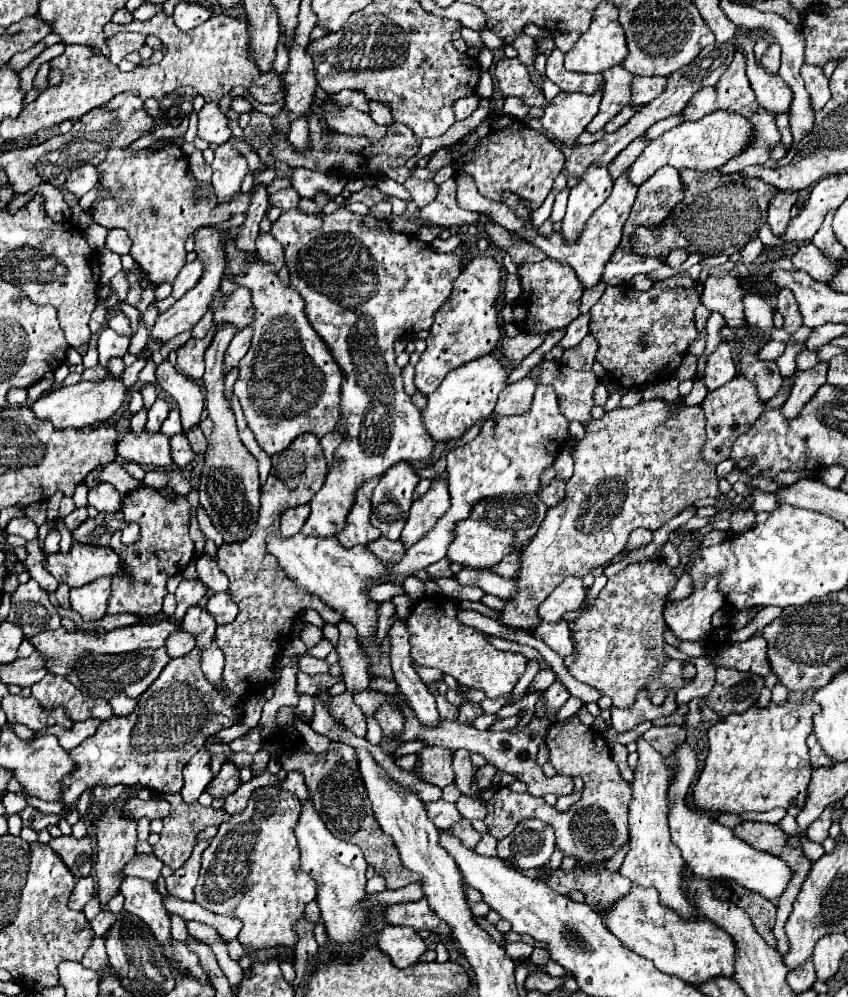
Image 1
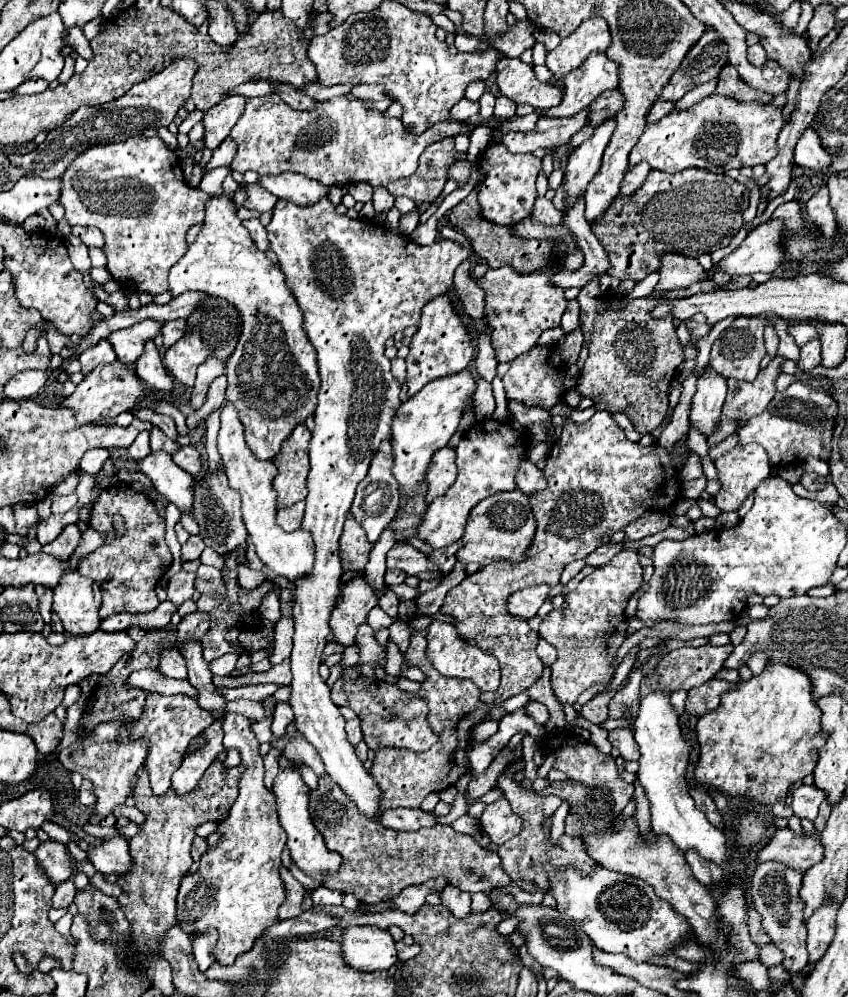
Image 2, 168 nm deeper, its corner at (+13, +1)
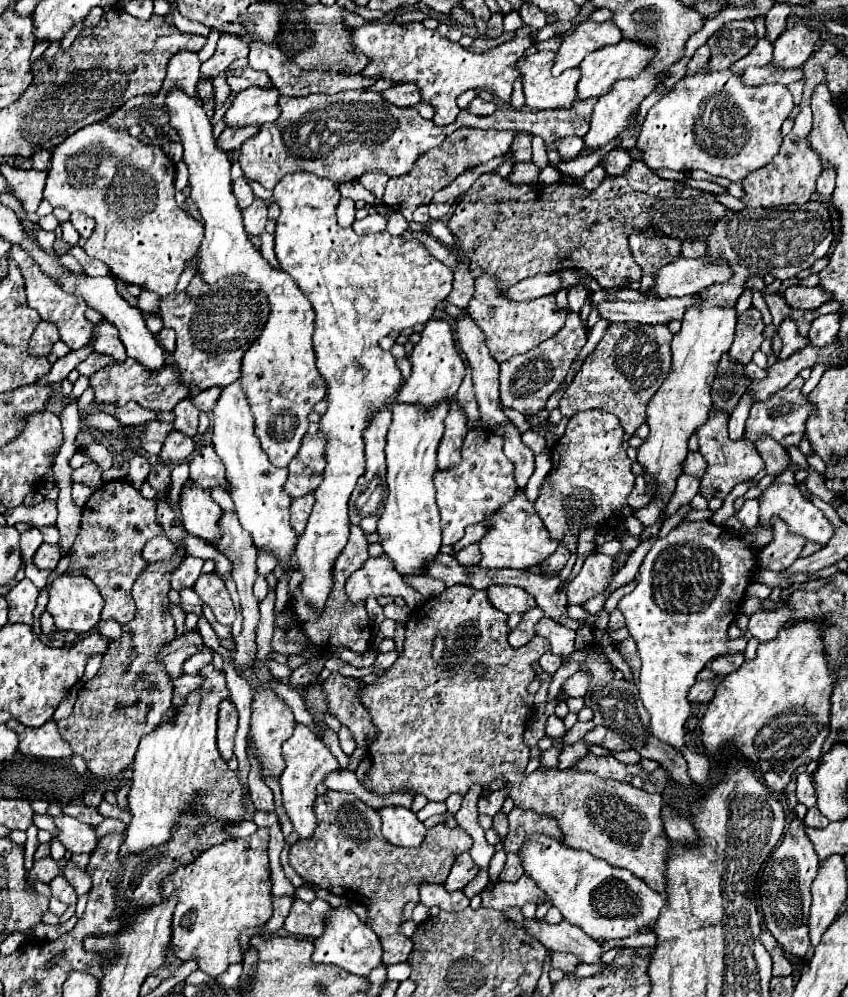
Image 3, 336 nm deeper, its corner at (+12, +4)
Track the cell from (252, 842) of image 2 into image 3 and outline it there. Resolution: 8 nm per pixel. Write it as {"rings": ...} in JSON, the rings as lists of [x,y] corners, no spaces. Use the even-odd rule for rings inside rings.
{"rings":[[[258,829],[252,839],[232,839],[226,843],[220,843],[208,851],[204,851],[198,859],[194,859],[190,865],[176,869],[170,877],[162,881],[162,895],[174,893],[178,897],[174,917],[172,917],[172,939],[170,939],[170,951],[180,959],[196,959],[198,967],[210,975],[218,977],[228,969],[232,963],[242,961],[242,951],[238,945],[238,935],[244,927],[256,927],[264,925],[272,917],[272,905],[270,905],[270,869],[268,869],[268,831]]]}

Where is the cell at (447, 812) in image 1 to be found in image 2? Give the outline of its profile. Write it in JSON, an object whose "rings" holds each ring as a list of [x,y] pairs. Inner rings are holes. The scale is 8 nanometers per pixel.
{"rings":[[[389,808],[385,810],[385,814],[381,814],[381,824],[391,830],[413,832],[437,824],[437,816],[421,808]]]}

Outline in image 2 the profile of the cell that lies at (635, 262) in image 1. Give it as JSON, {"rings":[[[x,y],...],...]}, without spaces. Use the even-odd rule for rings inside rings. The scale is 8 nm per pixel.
{"rings":[[[581,200],[581,206],[575,206],[575,210],[563,218],[563,224],[569,226],[573,230],[573,234],[577,234],[577,246],[584,255],[584,262],[579,270],[573,270],[573,272],[561,270],[553,276],[553,282],[557,282],[557,286],[561,286],[561,288],[585,286],[593,278],[607,274],[607,270],[611,268],[609,256],[607,256],[603,244],[591,232],[591,226],[585,222],[583,212],[585,212],[585,204]]]}

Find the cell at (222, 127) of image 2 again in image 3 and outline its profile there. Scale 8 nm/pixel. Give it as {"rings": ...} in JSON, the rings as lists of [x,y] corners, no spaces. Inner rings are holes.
{"rings":[[[248,87],[236,95],[232,107],[224,115],[228,125],[250,125],[268,123],[280,117],[278,105],[280,93],[276,87]]]}

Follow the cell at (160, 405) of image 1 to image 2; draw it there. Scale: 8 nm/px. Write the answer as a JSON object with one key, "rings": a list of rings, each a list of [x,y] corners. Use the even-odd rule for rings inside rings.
{"rings":[[[141,432],[141,434],[135,438],[135,442],[127,448],[127,452],[129,452],[129,456],[131,456],[133,460],[143,458],[145,454],[149,454],[149,452],[151,452],[151,450],[149,450],[149,432]]]}

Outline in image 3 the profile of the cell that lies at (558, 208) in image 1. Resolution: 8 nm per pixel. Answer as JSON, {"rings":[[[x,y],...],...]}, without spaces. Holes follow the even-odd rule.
{"rings":[[[550,165],[540,170],[538,181],[544,185],[552,185],[561,180],[561,173]]]}

